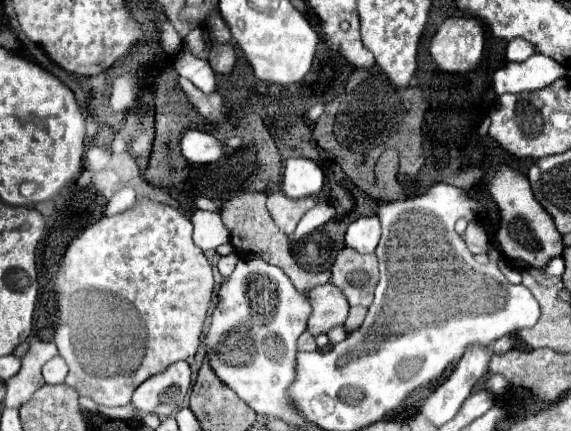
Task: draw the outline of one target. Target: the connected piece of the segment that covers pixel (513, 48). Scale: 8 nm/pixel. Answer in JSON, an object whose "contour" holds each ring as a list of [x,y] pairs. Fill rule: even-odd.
{"contour":[[[514,38],[508,42],[508,48],[506,48],[506,58],[510,62],[524,62],[526,58],[530,58],[534,54],[534,46],[526,40],[520,40],[520,38]]]}

